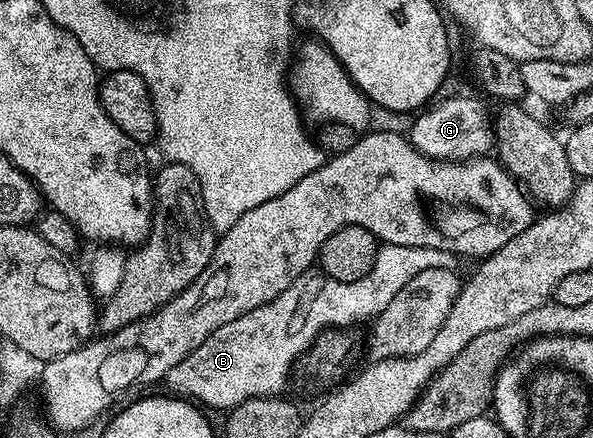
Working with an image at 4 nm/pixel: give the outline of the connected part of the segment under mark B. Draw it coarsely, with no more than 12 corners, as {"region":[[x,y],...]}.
{"region":[[379,245],[368,276],[301,274],[216,328],[165,385],[229,412],[283,393],[331,328],[377,318],[455,255]]}

